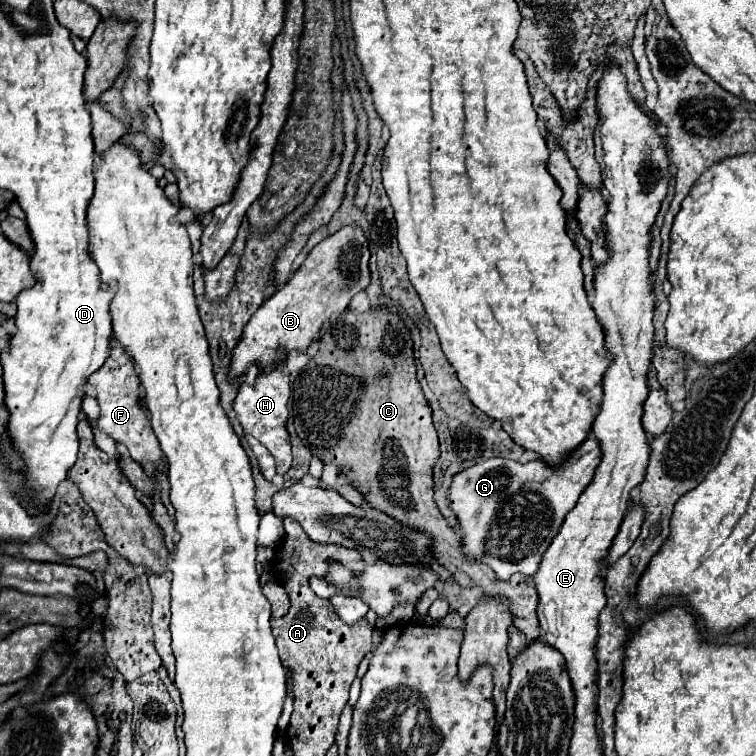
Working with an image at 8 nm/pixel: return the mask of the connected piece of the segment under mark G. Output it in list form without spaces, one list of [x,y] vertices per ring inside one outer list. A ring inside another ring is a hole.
[[[590,433],[586,441],[558,465],[548,465],[544,459],[518,463],[512,459],[492,457],[486,459],[484,463],[478,463],[474,467],[456,473],[452,477],[446,501],[458,519],[458,527],[462,529],[462,551],[474,561],[486,563],[502,581],[508,581],[514,573],[534,575],[538,571],[544,551],[556,537],[558,527],[564,521],[564,515],[576,505],[580,491],[584,491],[584,487],[590,483],[598,463],[600,463],[600,447],[594,435]]]

